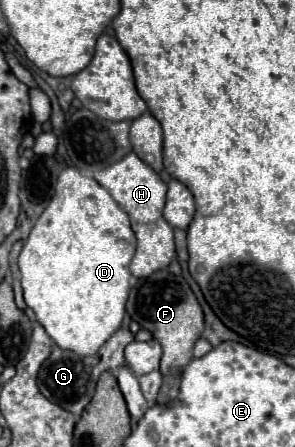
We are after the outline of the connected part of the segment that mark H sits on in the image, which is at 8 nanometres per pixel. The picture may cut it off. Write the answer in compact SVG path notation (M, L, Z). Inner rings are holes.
M130 152L126 158L98 172L94 180L106 188L118 206L122 206L122 210L126 210L130 216L130 224L136 234L136 252L130 262L130 274L136 278L147 278L154 270L166 268L174 258L174 236L172 226L162 216L166 204L166 184L160 180L160 176L134 152Z

